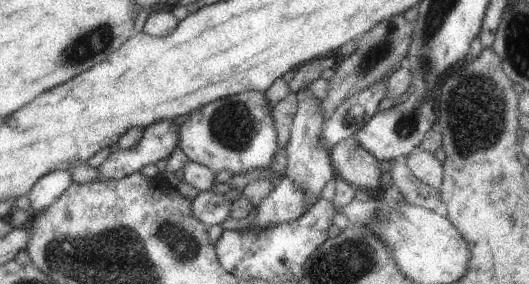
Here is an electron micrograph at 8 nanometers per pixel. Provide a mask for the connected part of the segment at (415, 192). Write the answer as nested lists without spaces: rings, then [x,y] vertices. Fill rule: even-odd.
[[[391,160],[389,161],[389,171],[387,173],[390,175],[392,184],[395,184],[407,203],[432,210],[441,216],[447,214],[443,202],[439,200],[438,189],[419,182],[409,172],[407,165],[404,165],[399,160]]]

